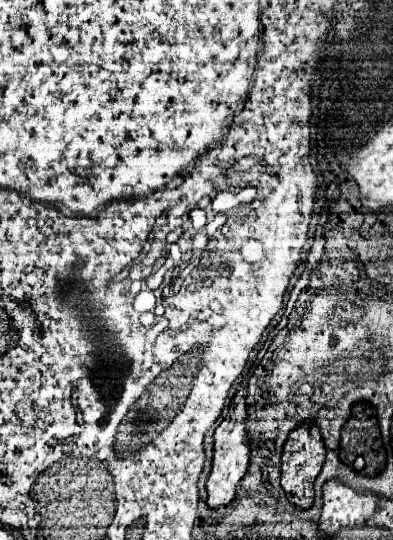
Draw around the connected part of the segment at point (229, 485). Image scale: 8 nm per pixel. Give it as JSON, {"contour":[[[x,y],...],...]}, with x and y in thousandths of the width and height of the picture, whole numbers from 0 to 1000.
{"contour":[[[623,746],[593,750],[583,769],[557,783],[547,794],[547,839],[542,839],[542,865],[527,891],[527,935],[532,943],[552,943],[562,935],[583,935],[598,924],[603,894],[618,887],[634,865],[634,820],[623,798]]]}

